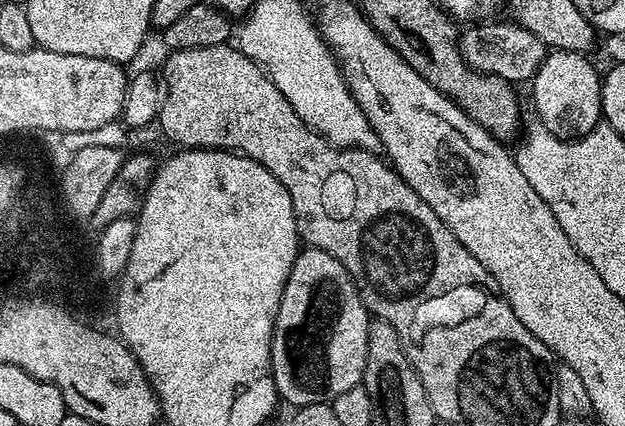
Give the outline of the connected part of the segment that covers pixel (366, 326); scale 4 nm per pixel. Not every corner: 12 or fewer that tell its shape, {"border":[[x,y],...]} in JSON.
{"border":[[303,247],[270,347],[299,409],[362,384],[371,319],[348,270]]}

